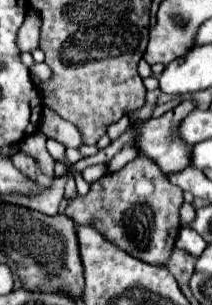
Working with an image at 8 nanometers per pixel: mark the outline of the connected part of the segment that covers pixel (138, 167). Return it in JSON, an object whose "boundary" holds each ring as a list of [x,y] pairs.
{"boundary":[[[137,157],[131,169],[121,169],[91,185],[85,197],[77,197],[65,209],[65,215],[81,225],[95,227],[111,243],[129,255],[151,265],[163,265],[173,249],[179,233],[179,207],[183,191],[167,181],[161,169],[149,157]]]}

